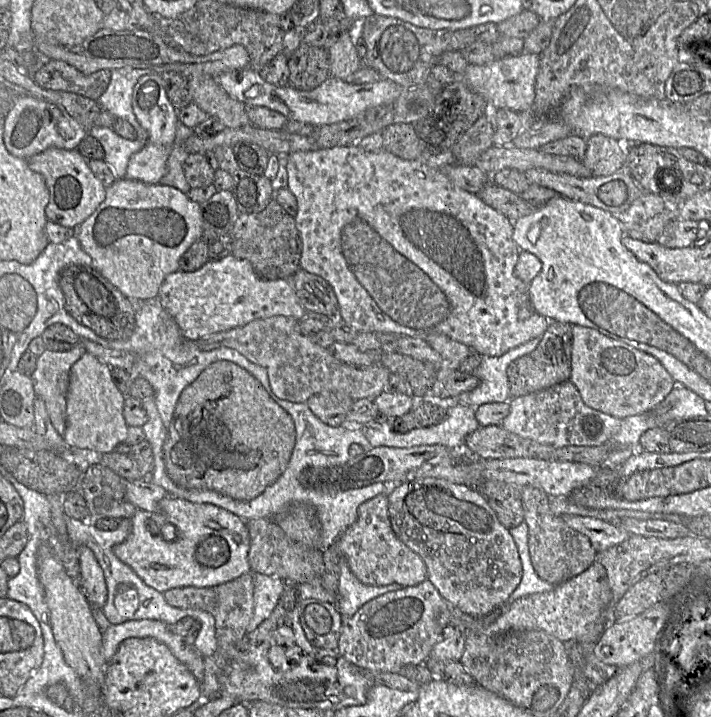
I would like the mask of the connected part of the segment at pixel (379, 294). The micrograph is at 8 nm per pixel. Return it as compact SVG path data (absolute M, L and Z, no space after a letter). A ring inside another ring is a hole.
M357 144L297 151L288 155L287 188L296 197L298 211L295 225L302 239L300 268L321 276L333 288L338 300L337 316L358 332L395 333L425 339L430 333L442 333L469 346L482 357L500 356L507 351L542 336L549 320L534 310L528 295L528 285L515 273L521 251L514 242L513 226L506 216L487 205L477 194L468 192L444 175L440 169L426 164L426 156L417 160L400 158L384 149L366 151Z

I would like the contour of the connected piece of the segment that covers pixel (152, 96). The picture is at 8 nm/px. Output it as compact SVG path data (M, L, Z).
M152 72L137 81L132 94L132 109L138 123L147 132L148 139L145 146L129 159L124 178L158 184L166 173L167 160L174 146L178 121L178 110L167 97L161 74Z

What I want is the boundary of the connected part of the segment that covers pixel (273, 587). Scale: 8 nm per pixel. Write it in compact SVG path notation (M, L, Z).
M254 573L254 611L247 633L255 630L271 615L283 590L284 581L281 578Z

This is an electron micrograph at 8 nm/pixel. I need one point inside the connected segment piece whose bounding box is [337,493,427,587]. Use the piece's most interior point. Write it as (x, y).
(376, 557)

